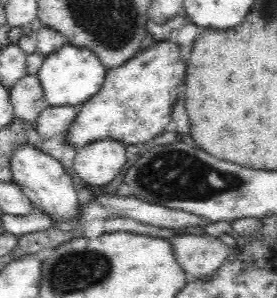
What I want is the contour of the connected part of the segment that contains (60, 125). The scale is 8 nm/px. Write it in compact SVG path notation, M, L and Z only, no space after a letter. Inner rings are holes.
M48 106L34 121L38 137L44 141L59 133L65 133L69 129L69 125L73 123L78 109L79 107Z

